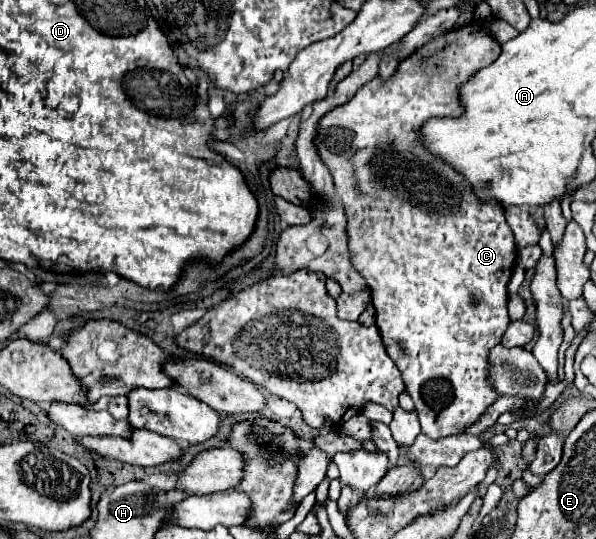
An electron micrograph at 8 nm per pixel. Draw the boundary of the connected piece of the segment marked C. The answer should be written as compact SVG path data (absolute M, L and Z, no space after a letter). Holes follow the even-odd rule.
M473 22L473 24L467 24L459 30L451 30L449 34L435 38L433 42L425 44L421 50L413 52L409 58L399 62L397 72L387 82L373 78L361 90L357 90L353 100L349 100L347 104L337 106L331 112L327 112L319 120L317 134L315 134L315 140L313 140L315 148L321 156L321 162L329 168L329 172L333 176L335 192L345 206L351 262L359 270L359 274L365 278L365 282L371 290L373 306L377 310L375 312L377 328L381 332L383 346L385 346L387 354L391 356L391 360L401 370L401 376L405 380L405 390L411 394L411 398L415 402L415 410L417 410L419 420L421 420L421 432L427 434L429 438L461 434L465 430L465 426L473 424L485 412L485 408L489 404L493 404L493 400L497 400L495 390L487 382L487 354L489 354L489 348L493 344L501 342L501 336L505 334L505 330L511 322L509 314L507 314L507 284L511 280L511 270L513 270L515 260L517 260L517 248L515 248L515 242L513 242L513 232L505 222L503 206L497 204L497 202L487 202L487 204L477 202L477 198L473 198L473 192L469 190L469 182L461 182L461 178L457 178L457 174L453 174L453 170L445 170L445 166L437 166L437 162L429 162L429 158L425 158L425 150L421 150L421 146L413 146L413 138L417 138L415 132L427 118L461 114L461 106L459 106L459 98L457 98L457 86L461 82L467 82L477 70L489 66L497 58L499 52L501 52L501 46L489 34L485 24ZM473 296L477 298L477 304L471 304Z

